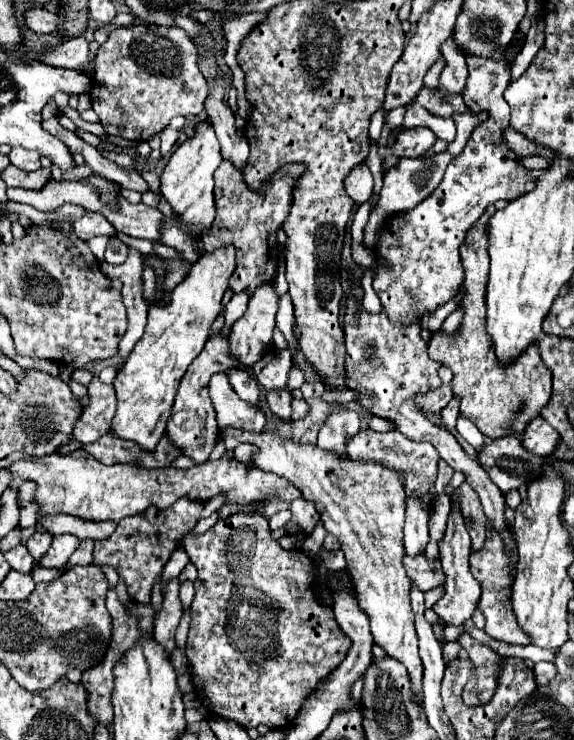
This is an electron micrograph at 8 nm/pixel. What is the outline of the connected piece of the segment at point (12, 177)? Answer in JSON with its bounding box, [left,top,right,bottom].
[2,166,52,190]

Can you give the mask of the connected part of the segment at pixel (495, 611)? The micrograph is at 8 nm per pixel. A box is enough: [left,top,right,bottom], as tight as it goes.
[470,534,530,646]

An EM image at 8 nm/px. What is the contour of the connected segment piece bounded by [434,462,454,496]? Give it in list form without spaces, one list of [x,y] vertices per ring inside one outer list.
[[[440,462],[440,466],[438,466],[438,480],[436,480],[436,484],[434,484],[434,488],[436,488],[436,494],[438,494],[438,496],[440,496],[440,494],[444,494],[444,488],[450,484],[452,474],[454,474],[454,470],[452,470],[446,462]]]

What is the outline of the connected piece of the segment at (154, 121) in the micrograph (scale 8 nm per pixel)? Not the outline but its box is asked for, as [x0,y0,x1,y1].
[92,24,208,142]

